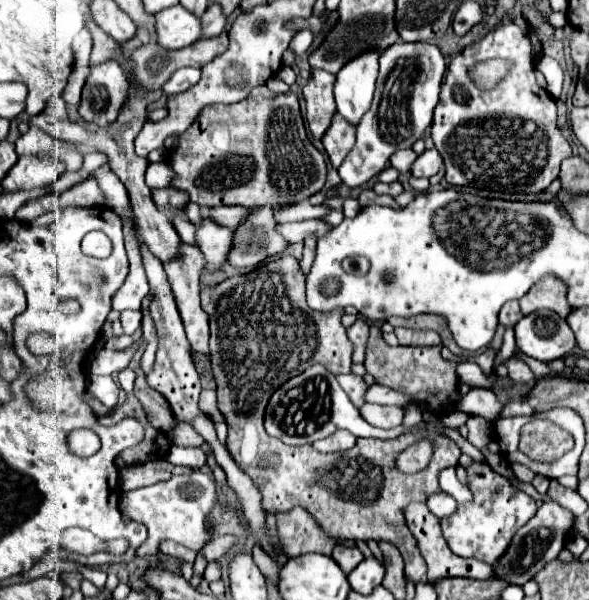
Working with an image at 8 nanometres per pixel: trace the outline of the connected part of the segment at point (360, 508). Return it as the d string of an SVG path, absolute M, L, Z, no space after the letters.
M283 254L281 258L269 260L249 274L233 276L223 280L217 286L201 286L201 308L209 314L211 324L211 366L213 376L217 382L217 408L225 414L227 426L229 426L229 438L227 438L227 450L231 458L243 468L243 472L255 482L259 488L263 500L265 514L279 514L289 512L295 506L305 508L321 526L321 530L339 540L385 540L399 548L403 562L405 562L405 578L413 584L427 582L427 568L425 560L419 554L419 548L415 544L415 538L411 536L403 508L411 502L427 502L427 498L435 492L441 492L437 476L441 468L457 466L457 460L461 456L459 446L445 438L431 434L435 442L435 452L429 462L429 466L415 474L415 476L403 476L395 468L395 456L407 448L407 444L413 444L413 440L421 438L425 430L405 432L399 438L393 440L377 440L377 438L357 438L357 444L345 452L335 454L321 454L313 450L311 446L287 446L281 440L275 440L267 436L263 428L263 412L267 406L267 400L271 398L271 392L275 392L279 386L283 386L289 378L305 372L307 368L315 364L323 364L333 374L349 374L351 372L351 356L353 356L353 344L349 342L345 334L345 326L341 324L343 308L335 308L333 314L321 314L307 306L305 302L305 276L299 268L299 262L293 256Z

